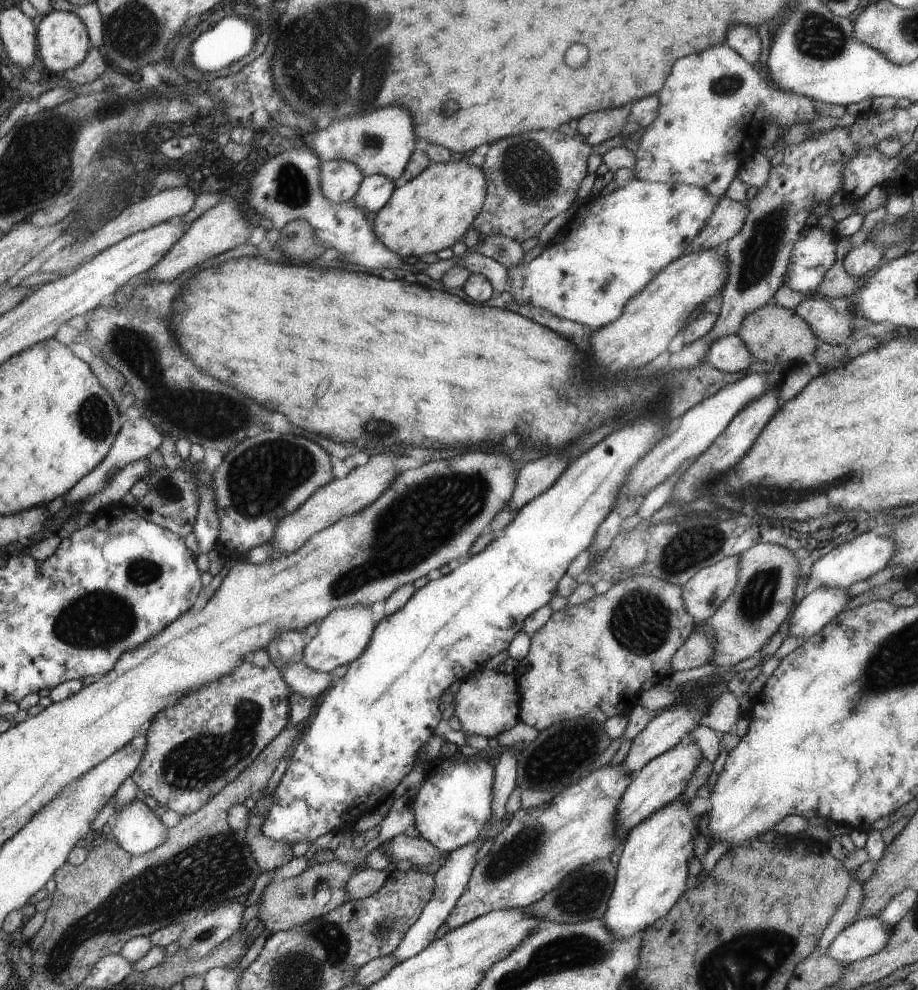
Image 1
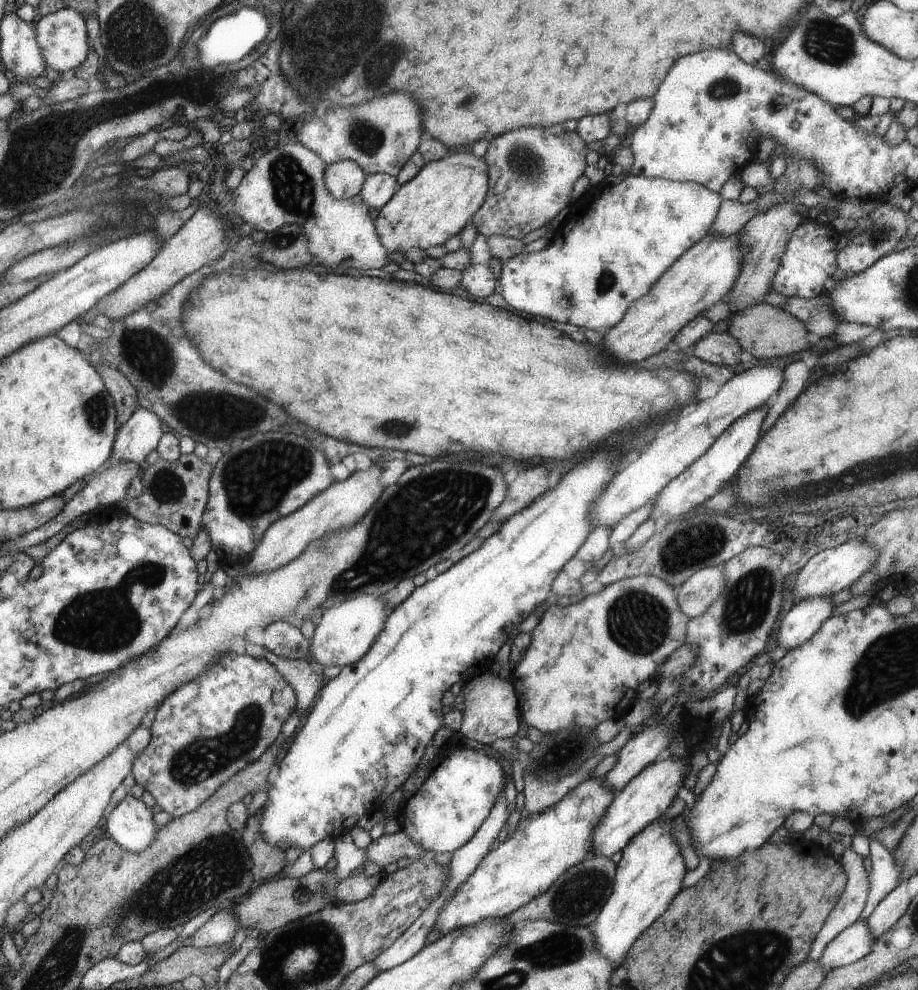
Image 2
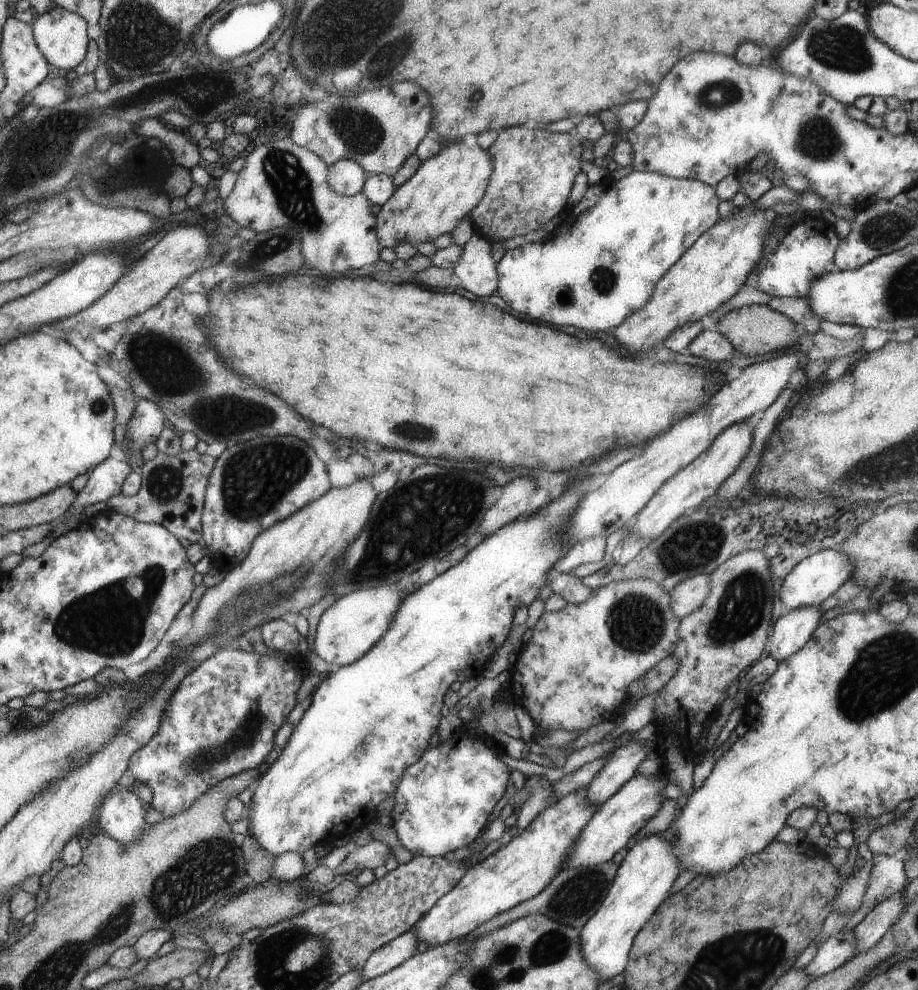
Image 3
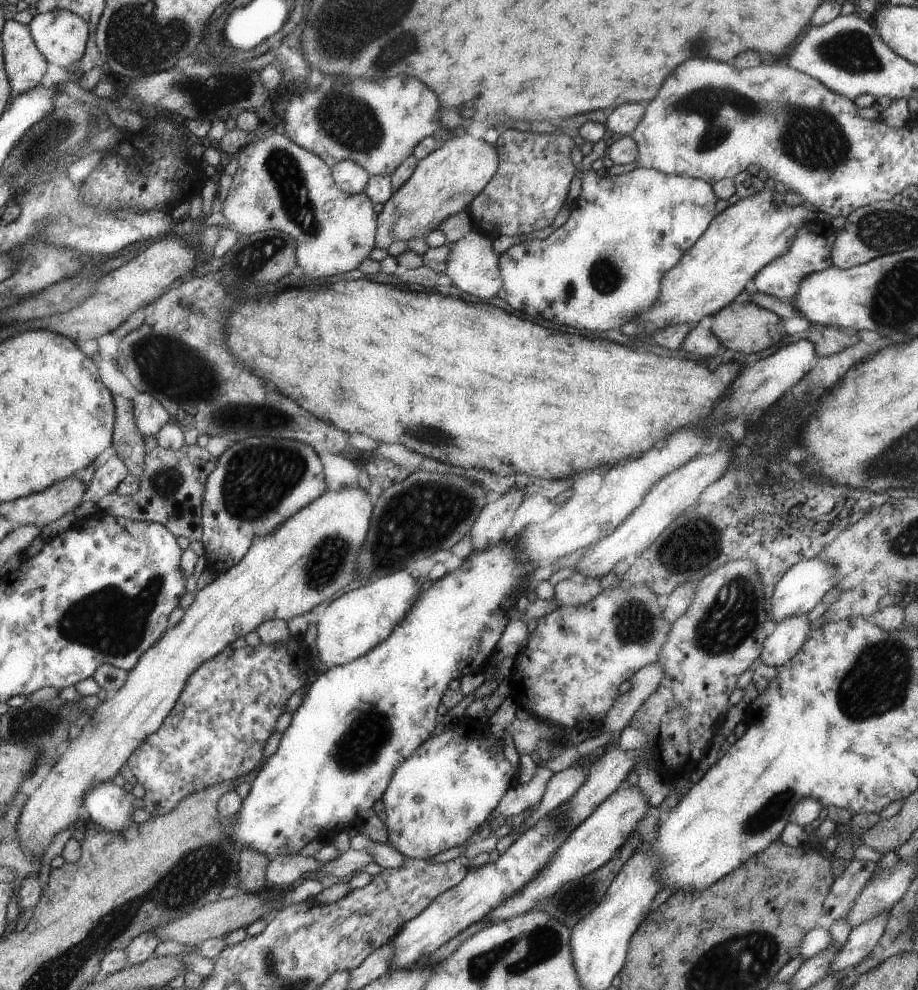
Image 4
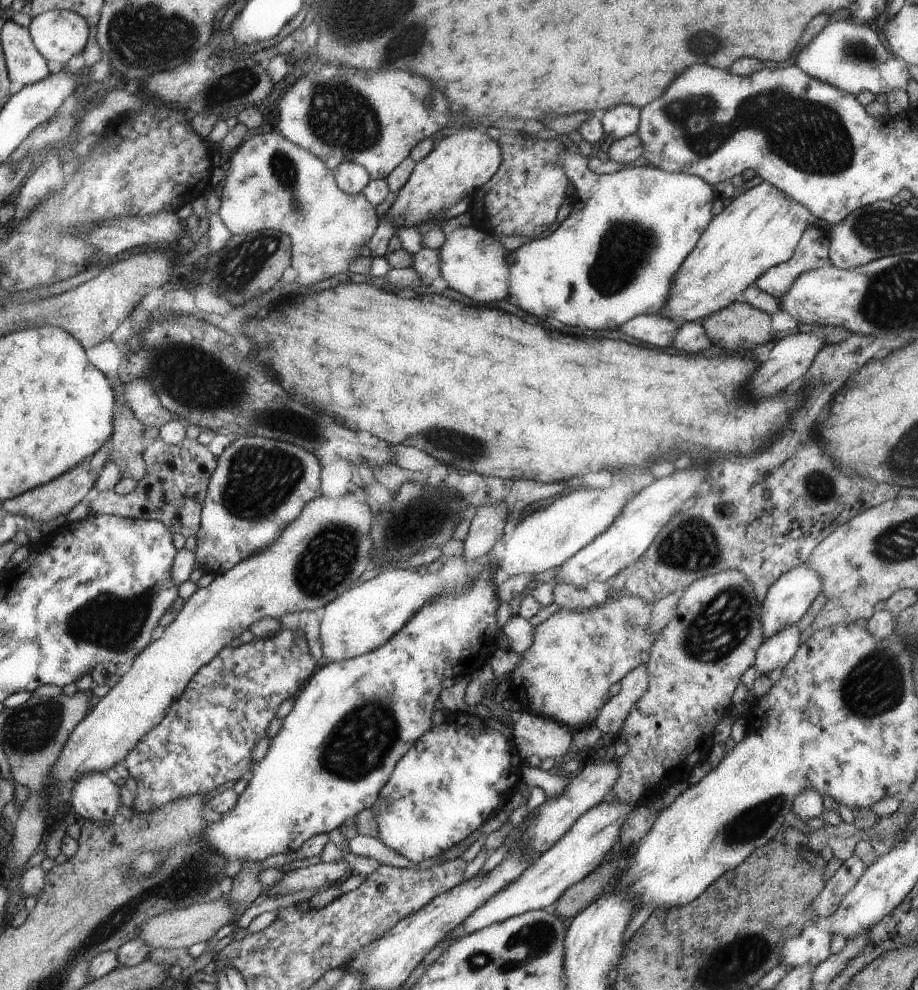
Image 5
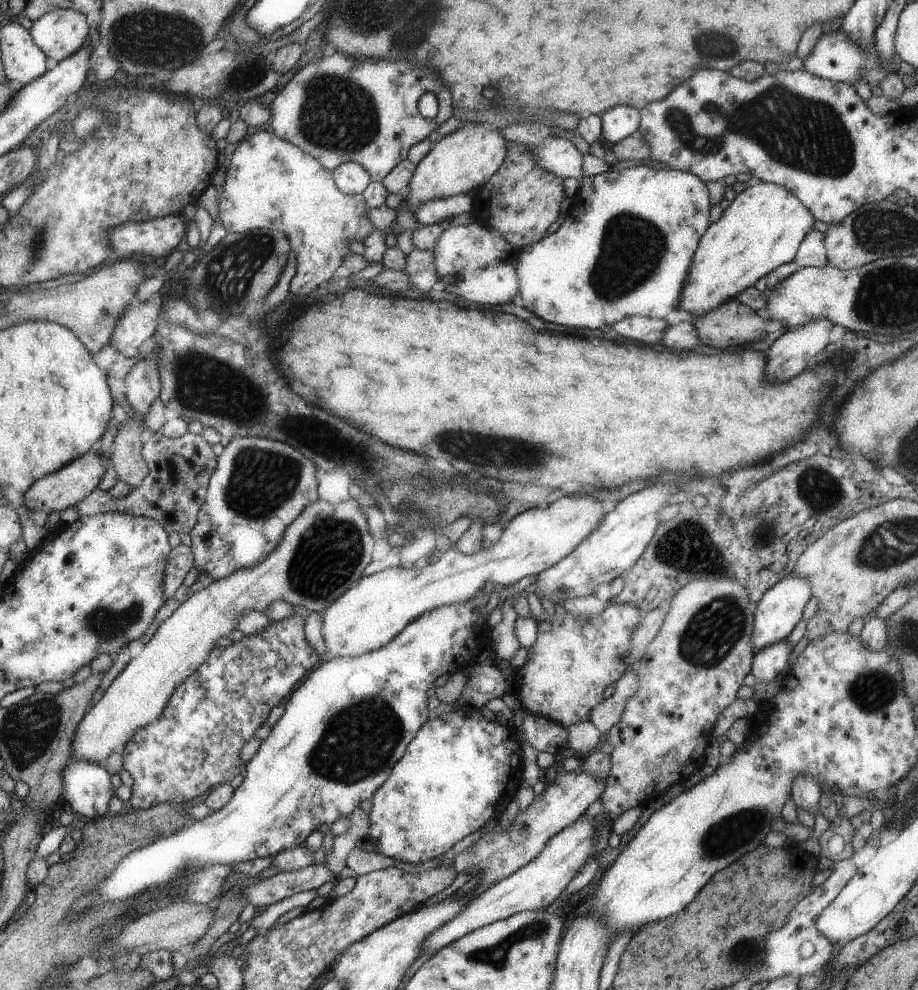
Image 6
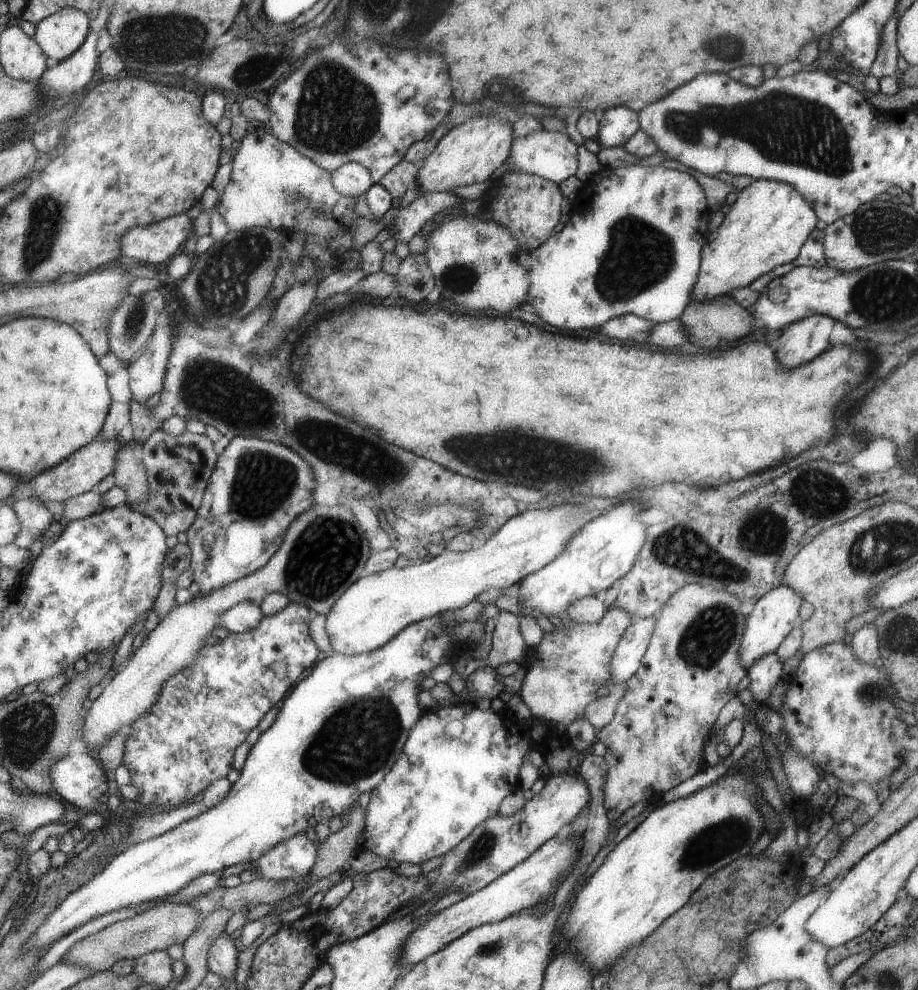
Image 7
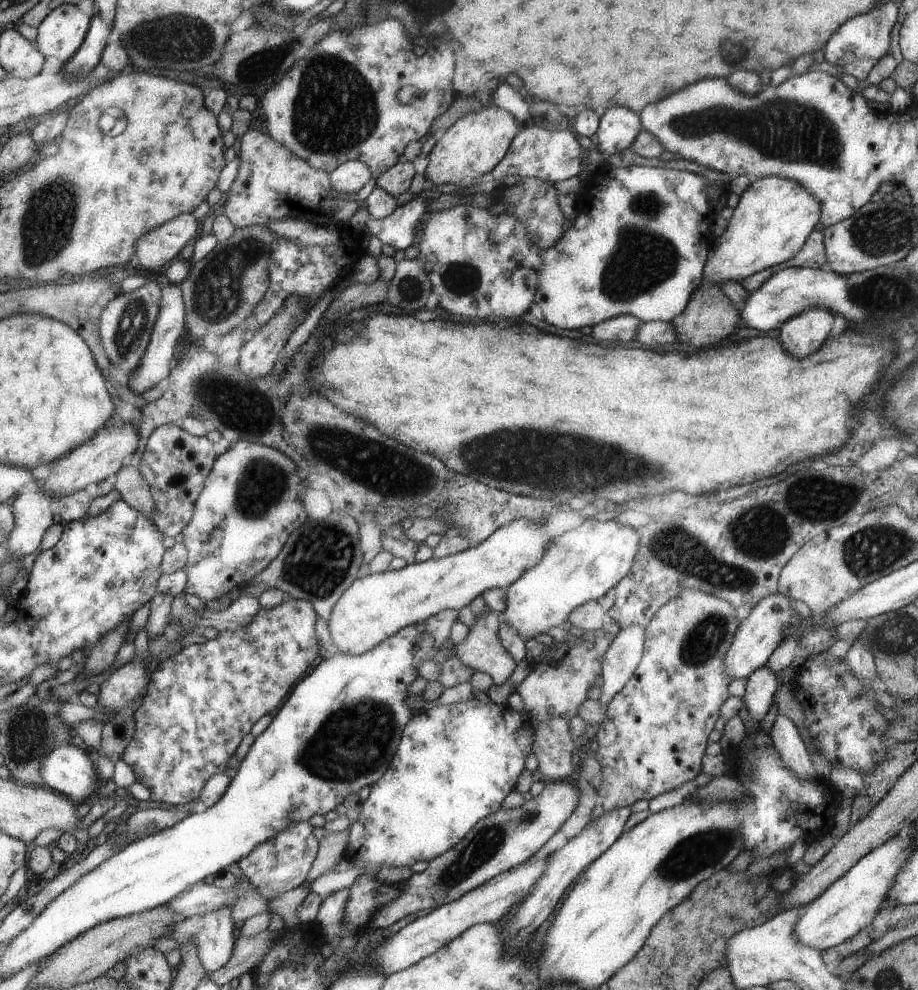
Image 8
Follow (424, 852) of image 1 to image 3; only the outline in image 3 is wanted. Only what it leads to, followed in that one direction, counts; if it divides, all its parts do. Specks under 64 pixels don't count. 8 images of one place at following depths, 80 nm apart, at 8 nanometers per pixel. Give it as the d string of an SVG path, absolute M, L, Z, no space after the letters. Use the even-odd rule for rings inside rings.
M371 839L368 844L357 847L353 853L350 852L333 872L345 874L361 867L374 869L383 865L389 854L392 854L390 848L384 842Z

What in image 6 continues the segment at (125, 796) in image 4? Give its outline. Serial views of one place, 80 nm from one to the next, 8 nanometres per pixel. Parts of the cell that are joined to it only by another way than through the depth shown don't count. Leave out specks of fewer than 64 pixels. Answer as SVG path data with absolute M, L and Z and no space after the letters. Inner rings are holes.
M73 759L63 768L63 782L63 796L73 812L90 820L110 814L109 802L116 796L115 788L110 772L102 764Z

